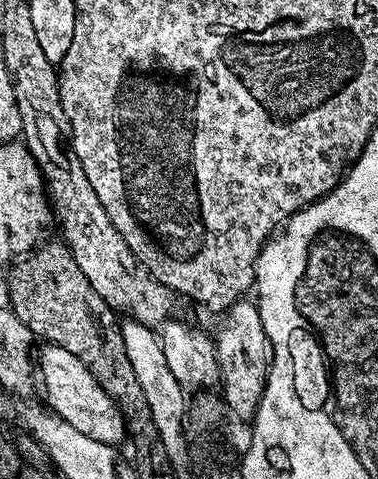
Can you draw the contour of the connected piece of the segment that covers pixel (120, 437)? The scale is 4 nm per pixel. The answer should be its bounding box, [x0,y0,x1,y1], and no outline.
[40,345,126,445]

